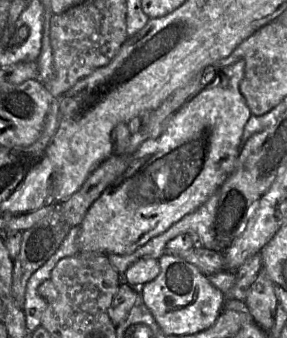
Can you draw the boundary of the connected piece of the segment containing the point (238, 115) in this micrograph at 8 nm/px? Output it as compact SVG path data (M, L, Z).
M243 59L223 67L216 79L181 107L156 139L145 140L131 155L127 169L88 209L79 225L79 252L127 255L164 233L186 214L204 204L234 171L241 152L244 127L252 113L240 91Z

